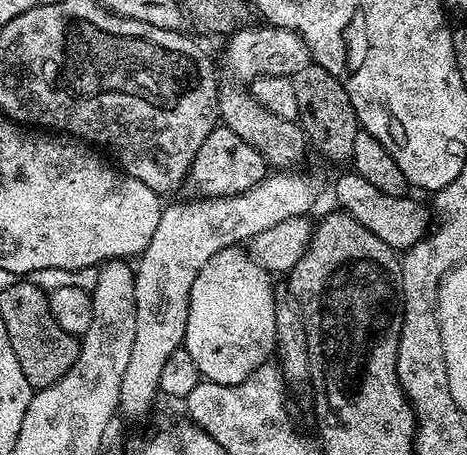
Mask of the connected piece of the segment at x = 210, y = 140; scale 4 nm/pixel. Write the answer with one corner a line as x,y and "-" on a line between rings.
217,124
210,136
206,136
202,148
198,148
198,156
194,156
194,164
188,170
186,182
197,190
197,195
225,198
254,188
269,173
269,164
258,152
258,148
246,144
246,140
230,132
230,128

